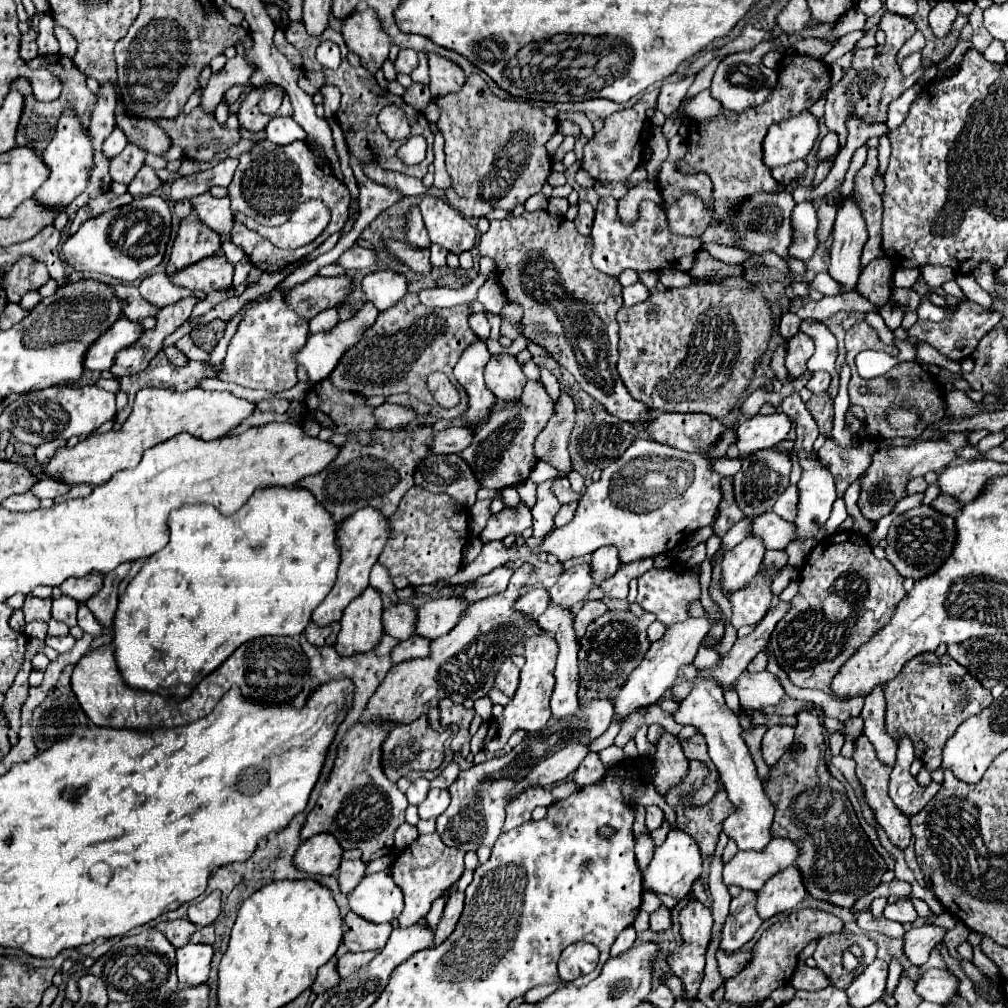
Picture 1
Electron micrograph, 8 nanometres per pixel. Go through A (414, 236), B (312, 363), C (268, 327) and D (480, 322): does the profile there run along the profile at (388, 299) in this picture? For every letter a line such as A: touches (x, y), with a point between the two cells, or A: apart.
A: apart
B: touches (374, 306)
C: apart
D: apart

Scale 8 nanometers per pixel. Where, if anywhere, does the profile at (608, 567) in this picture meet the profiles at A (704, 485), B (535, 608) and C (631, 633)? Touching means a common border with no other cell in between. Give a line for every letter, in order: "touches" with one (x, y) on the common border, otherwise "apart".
A: touches (615, 551)
B: apart
C: apart

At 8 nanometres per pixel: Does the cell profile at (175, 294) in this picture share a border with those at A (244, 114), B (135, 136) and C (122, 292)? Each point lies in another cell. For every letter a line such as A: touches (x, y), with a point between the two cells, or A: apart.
A: apart
B: apart
C: touches (145, 300)

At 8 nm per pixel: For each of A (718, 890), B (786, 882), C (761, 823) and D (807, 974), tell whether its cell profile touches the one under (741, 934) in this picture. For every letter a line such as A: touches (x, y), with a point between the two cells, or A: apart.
A: touches (726, 917)
B: touches (756, 909)
C: apart
D: apart

